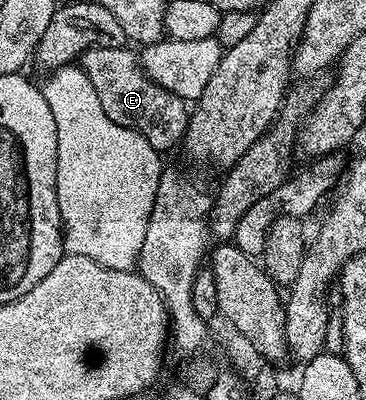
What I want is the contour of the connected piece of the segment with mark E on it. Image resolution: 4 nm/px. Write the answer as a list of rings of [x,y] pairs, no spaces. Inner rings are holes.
[[[127,47],[87,49],[81,58],[81,68],[85,75],[89,75],[89,83],[93,83],[97,99],[101,99],[101,107],[105,107],[105,115],[109,115],[113,123],[137,131],[147,140],[149,147],[161,155],[166,154],[166,149],[178,146],[187,133],[188,102],[153,83],[138,56],[129,50]]]

